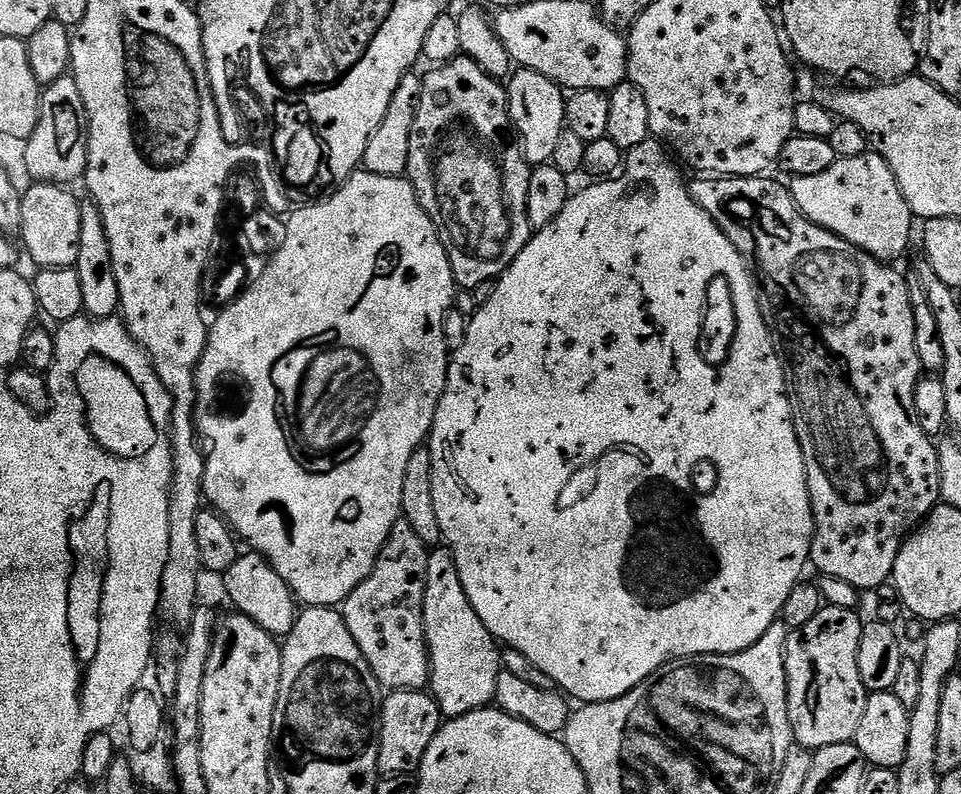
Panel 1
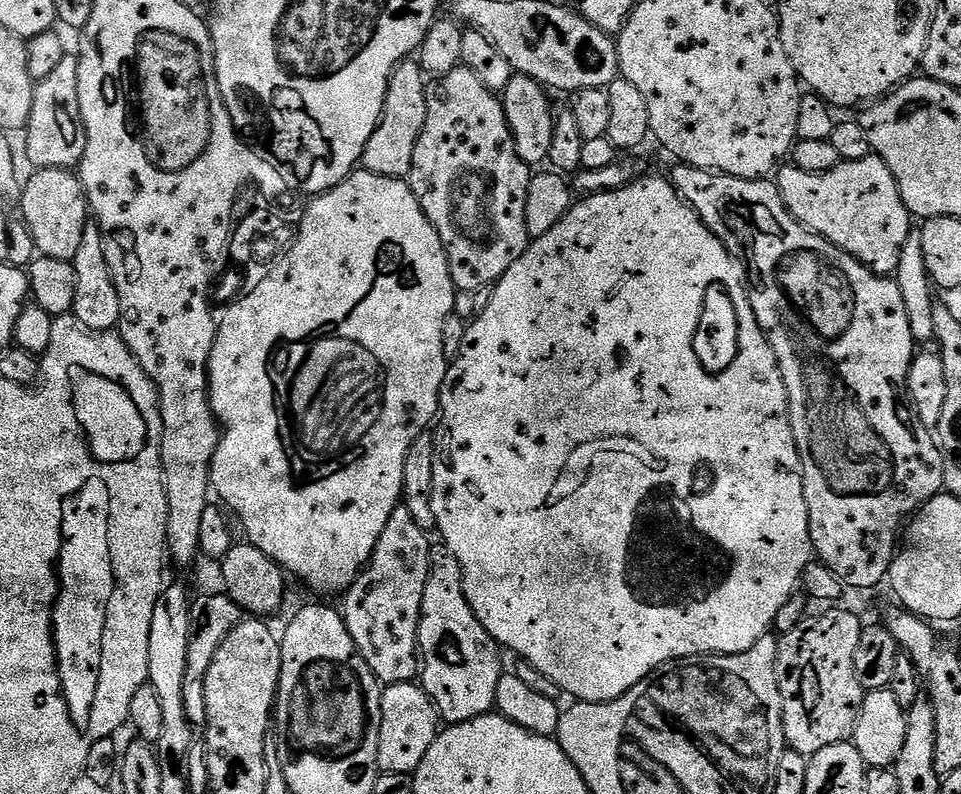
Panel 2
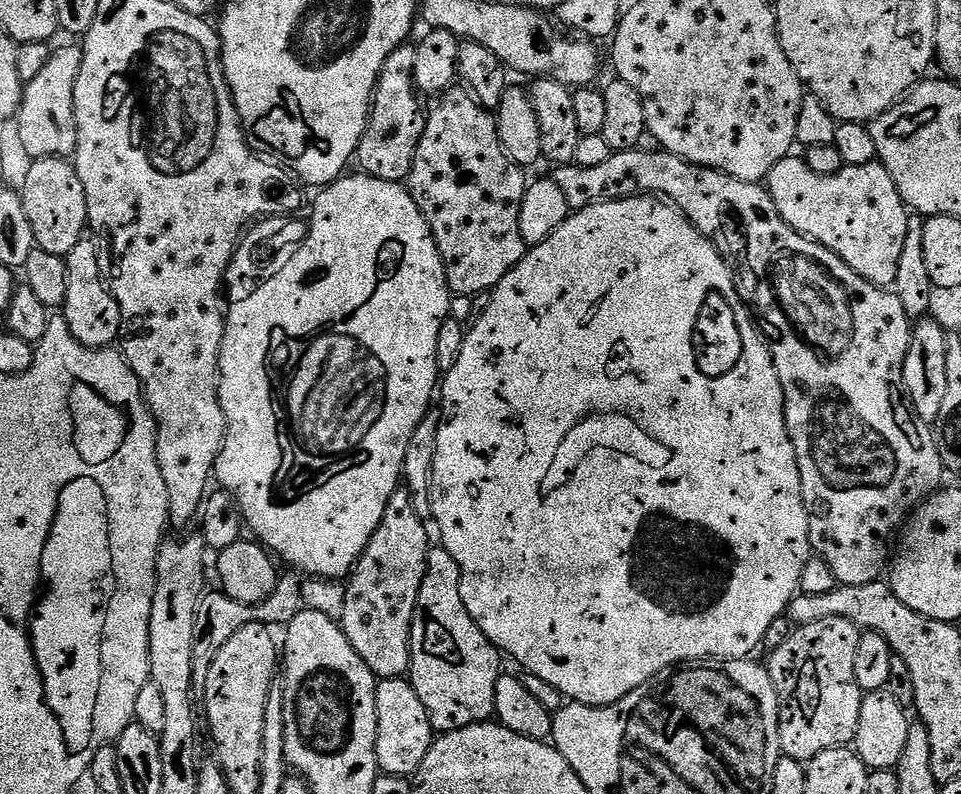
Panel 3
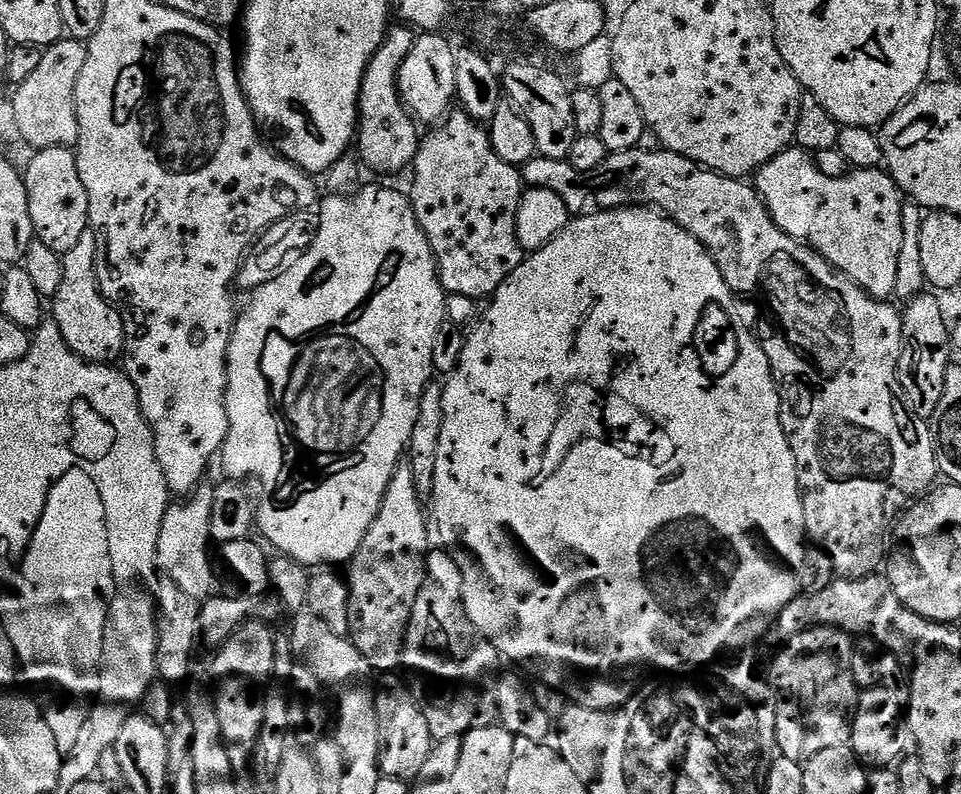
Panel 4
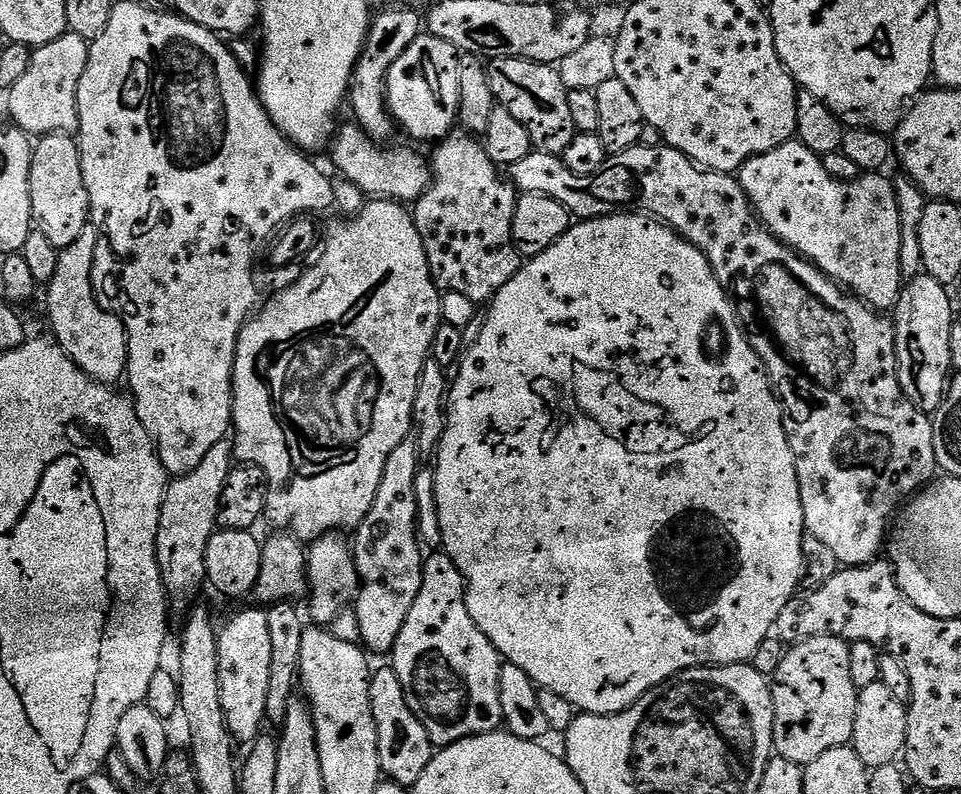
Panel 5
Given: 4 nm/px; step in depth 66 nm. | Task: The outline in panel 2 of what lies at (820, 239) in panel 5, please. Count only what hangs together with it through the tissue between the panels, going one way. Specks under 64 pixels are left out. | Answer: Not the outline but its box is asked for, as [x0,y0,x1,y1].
[774,154,914,277]

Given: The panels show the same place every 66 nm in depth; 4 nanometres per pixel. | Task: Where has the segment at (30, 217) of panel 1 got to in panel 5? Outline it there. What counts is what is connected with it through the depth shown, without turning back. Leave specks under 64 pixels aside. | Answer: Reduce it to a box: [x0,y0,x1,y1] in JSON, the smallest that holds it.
[30,132,90,250]

